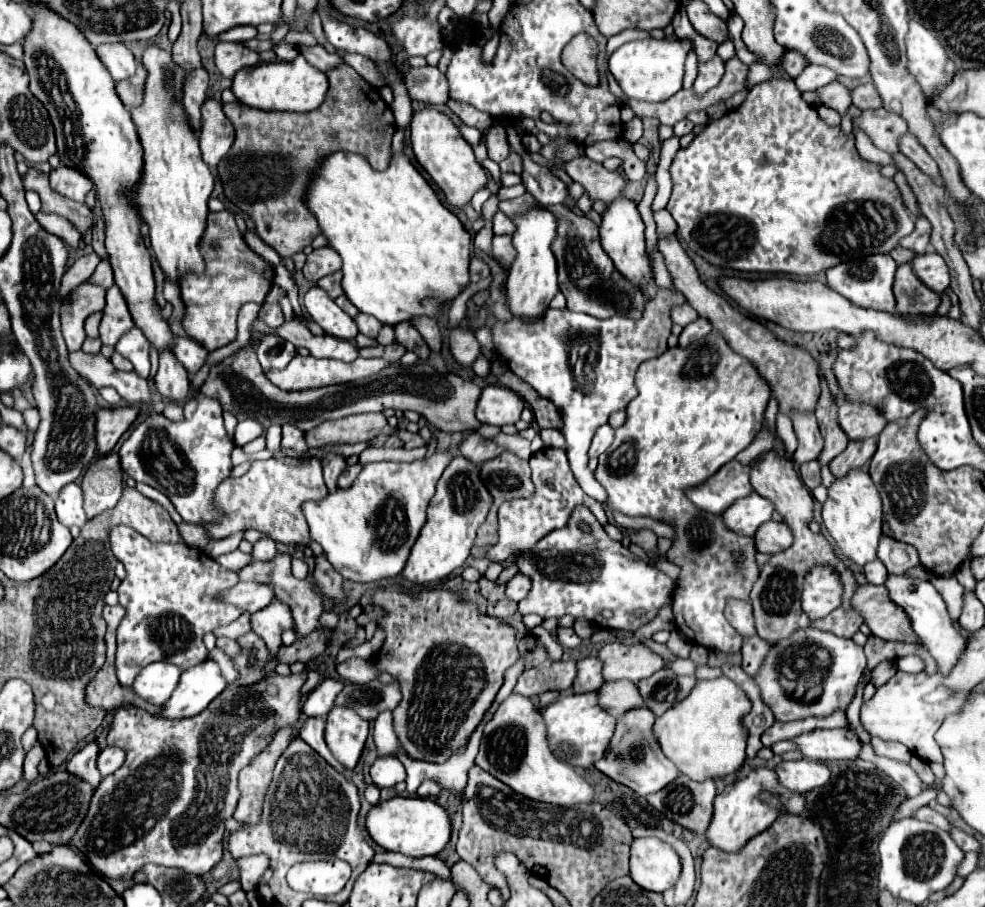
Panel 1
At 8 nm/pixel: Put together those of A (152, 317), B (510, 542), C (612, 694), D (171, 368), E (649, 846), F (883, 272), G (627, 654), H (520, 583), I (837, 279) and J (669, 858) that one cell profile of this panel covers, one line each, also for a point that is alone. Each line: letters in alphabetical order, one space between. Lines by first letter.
A
B
C
D
E J
F I
G
H

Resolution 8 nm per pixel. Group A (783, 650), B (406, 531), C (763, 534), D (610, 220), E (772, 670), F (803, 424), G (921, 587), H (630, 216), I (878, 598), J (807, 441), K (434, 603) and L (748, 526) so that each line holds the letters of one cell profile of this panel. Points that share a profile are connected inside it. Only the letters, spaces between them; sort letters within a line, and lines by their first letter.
A E
B
C
D H
F J
G
I
K
L

